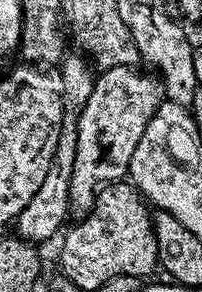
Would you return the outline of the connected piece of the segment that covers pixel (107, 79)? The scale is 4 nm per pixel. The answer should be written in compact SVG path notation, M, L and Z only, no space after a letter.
M135 66L106 68L95 76L90 101L82 109L78 117L78 141L74 153L74 169L70 173L70 201L68 210L73 220L84 219L96 204L96 197L102 188L109 183L119 183L128 175L130 157L134 157L134 149L138 149L138 141L142 141L142 133L146 133L146 125L150 125L150 117L160 107L162 88L159 78L147 70L136 71Z

